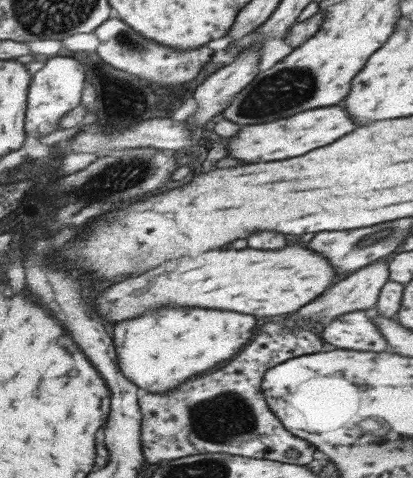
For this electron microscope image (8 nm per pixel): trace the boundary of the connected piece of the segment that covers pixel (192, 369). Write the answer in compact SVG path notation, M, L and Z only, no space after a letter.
M164 307L144 313L138 319L116 323L112 345L116 351L120 373L140 391L160 395L176 389L180 383L238 353L238 349L248 341L252 329L252 315L240 315L234 311L184 311Z

